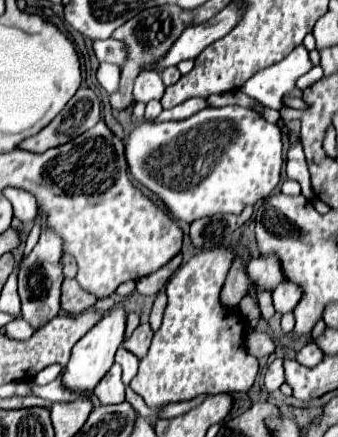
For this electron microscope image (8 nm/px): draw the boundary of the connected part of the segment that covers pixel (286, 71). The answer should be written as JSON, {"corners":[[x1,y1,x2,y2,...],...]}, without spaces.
{"corners":[[300,45,280,63,274,63,272,67,266,67,266,69,260,69,258,73,254,73,240,87,240,91,244,91,246,95,258,99,260,103,264,103,272,109,280,109,282,97,286,93,290,93,296,87,298,77,302,77,310,69,312,69,312,63,310,63,308,51,304,45]]}

